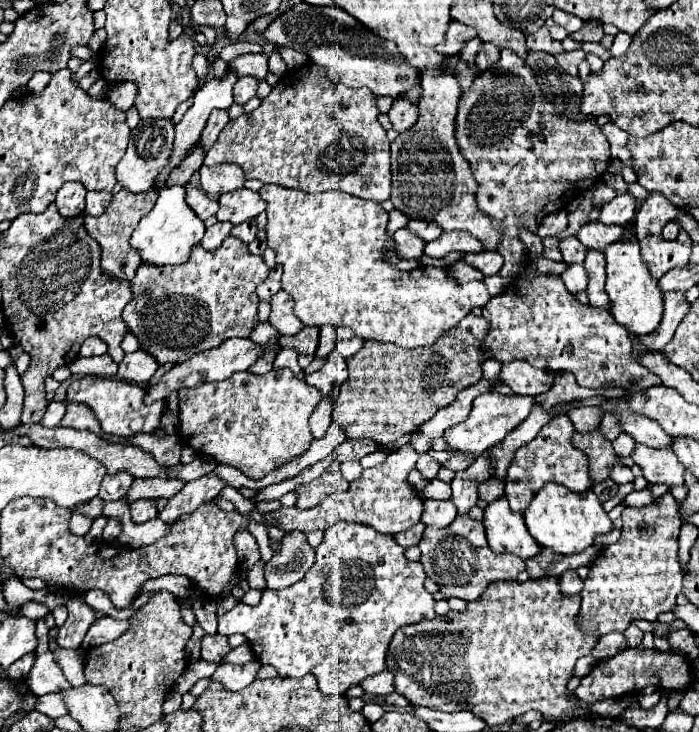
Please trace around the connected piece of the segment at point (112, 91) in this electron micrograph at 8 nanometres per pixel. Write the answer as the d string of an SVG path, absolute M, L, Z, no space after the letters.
M121 82L121 84L112 85L107 92L108 100L110 99L110 102L123 112L134 105L135 96L137 96L135 82Z

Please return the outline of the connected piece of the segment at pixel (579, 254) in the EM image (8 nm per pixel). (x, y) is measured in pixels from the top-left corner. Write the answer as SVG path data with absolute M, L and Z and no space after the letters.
M569 236L569 238L561 240L559 248L561 248L563 260L567 264L577 264L577 262L583 262L585 260L585 246L575 236Z

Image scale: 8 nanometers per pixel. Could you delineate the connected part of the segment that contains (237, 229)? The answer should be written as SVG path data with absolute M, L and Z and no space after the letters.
M245 220L243 224L239 224L239 226L233 226L233 230L231 230L231 236L235 236L235 238L243 240L245 244L253 242L253 240L257 238L257 222L255 222L255 220Z

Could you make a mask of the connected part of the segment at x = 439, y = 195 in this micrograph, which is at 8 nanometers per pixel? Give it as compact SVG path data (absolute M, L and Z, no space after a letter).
M447 66L445 70L427 68L421 74L421 86L417 124L391 142L391 168L395 168L391 202L409 218L435 222L443 232L465 230L483 244L483 250L497 250L497 244L503 238L503 226L499 220L491 220L491 216L479 212L475 204L477 184L471 176L471 166L459 152L453 136L457 102L461 98L453 66Z

